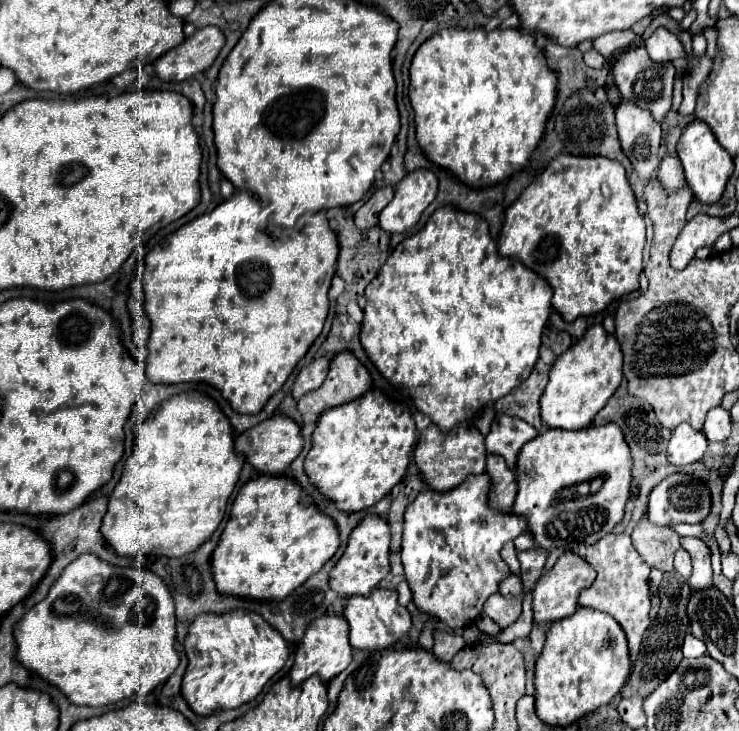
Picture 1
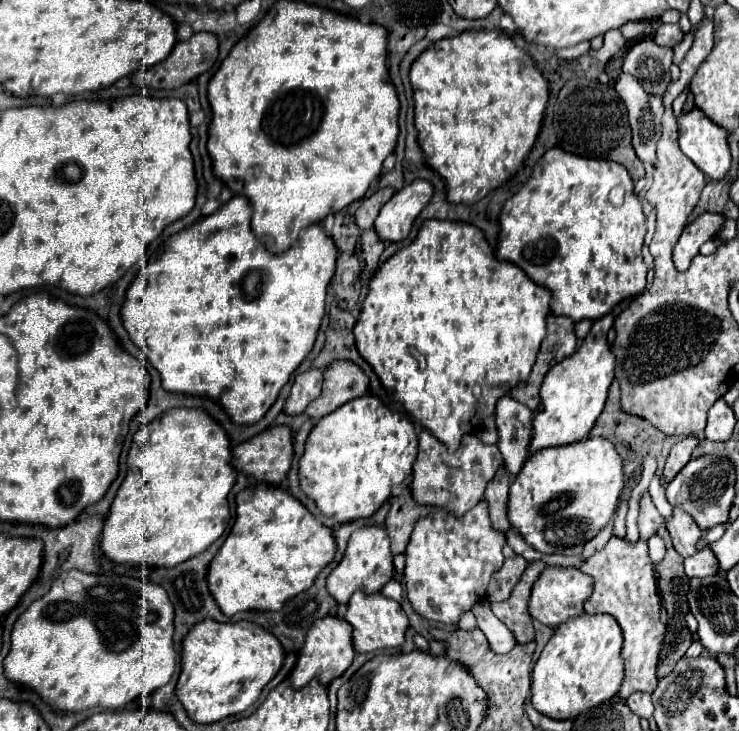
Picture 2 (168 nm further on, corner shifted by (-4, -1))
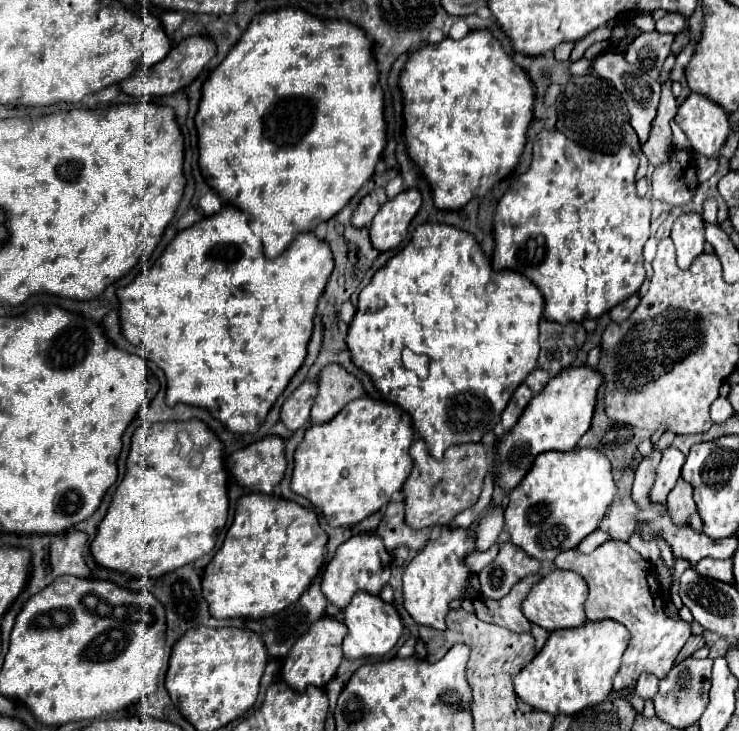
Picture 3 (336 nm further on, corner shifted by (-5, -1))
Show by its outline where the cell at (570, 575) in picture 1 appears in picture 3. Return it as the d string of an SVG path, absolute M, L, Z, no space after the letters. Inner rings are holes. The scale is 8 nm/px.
M555 569L549 575L545 575L537 585L533 585L533 589L529 591L527 599L523 601L523 615L547 629L547 631L555 631L561 627L581 627L585 623L585 601L587 601L587 583L583 581L581 575L573 573L573 571L565 571L565 569Z

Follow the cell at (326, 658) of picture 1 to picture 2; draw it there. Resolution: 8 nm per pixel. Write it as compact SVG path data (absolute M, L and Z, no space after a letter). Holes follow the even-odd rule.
M322 617L306 633L304 647L300 649L298 661L296 661L296 665L294 665L292 673L290 673L292 687L302 689L312 679L318 679L322 685L328 685L330 681L340 677L350 667L354 655L356 653L352 649L352 627L348 625L348 621L344 621L340 617Z

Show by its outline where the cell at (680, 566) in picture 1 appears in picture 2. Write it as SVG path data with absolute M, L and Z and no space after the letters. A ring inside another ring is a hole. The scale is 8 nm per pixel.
M704 547L702 551L694 553L692 557L684 559L684 571L688 577L708 577L708 575L716 575L720 569L716 555Z

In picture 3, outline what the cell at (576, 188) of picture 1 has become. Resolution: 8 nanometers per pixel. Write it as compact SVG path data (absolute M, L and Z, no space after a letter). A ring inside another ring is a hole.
M541 131L539 139L533 145L533 161L527 173L523 173L509 191L501 197L495 215L493 215L493 235L495 235L495 251L493 251L493 269L513 269L525 277L529 277L543 293L545 297L545 319L549 321L585 321L585 319L597 319L621 301L629 299L639 291L639 287L645 281L645 269L643 269L643 245L649 239L649 217L651 217L651 203L643 197L637 197L635 193L635 171L637 171L639 159L629 147L621 147L615 155L603 155L583 149L581 145L569 141L559 131Z

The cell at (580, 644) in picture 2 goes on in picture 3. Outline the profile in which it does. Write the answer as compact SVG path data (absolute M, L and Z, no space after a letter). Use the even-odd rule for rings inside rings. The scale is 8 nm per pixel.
M603 619L599 623L587 621L583 627L577 629L557 629L549 635L545 647L537 653L537 657L515 677L515 691L517 697L525 703L529 703L537 711L545 711L551 715L569 715L577 713L589 705L597 705L605 701L613 689L613 677L617 675L621 667L623 651L629 643L629 631L611 619Z

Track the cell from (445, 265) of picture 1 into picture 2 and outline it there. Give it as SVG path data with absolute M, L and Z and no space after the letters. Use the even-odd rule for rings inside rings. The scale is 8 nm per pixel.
M426 221L410 245L378 267L368 289L354 325L358 353L372 365L384 389L448 449L458 449L462 435L488 419L494 413L496 401L528 379L546 335L546 317L550 313L548 289L536 285L510 261L498 261L484 233L468 223ZM410 347L416 347L426 357L428 367L424 371L418 369Z

